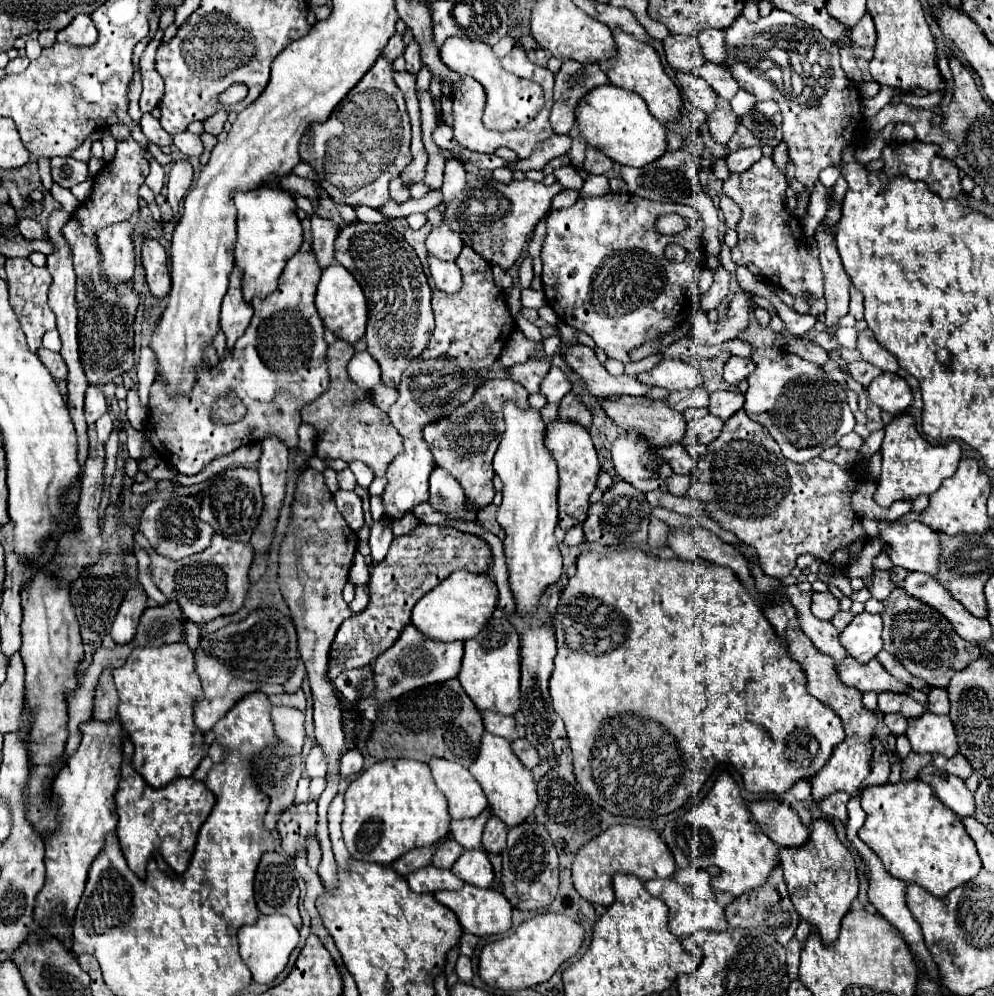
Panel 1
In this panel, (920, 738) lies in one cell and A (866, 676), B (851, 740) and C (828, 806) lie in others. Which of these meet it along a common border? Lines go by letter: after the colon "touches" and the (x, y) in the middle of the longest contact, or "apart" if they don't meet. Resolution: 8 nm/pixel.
A: apart
B: apart
C: apart

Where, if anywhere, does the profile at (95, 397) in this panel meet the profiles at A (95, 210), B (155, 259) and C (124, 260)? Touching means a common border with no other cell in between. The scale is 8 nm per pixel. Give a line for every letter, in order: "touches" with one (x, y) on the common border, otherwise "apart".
A: touches (95, 384)
B: apart
C: apart

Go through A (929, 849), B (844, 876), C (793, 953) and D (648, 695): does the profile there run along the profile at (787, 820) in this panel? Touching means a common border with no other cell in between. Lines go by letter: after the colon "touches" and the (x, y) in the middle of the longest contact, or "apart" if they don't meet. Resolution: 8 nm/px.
A: apart
B: touches (801, 845)
C: apart
D: touches (770, 796)

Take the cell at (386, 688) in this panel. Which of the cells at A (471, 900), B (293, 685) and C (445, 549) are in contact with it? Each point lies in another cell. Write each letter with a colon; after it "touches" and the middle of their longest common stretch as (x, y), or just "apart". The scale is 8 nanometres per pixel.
A: apart
B: apart
C: touches (392, 644)

